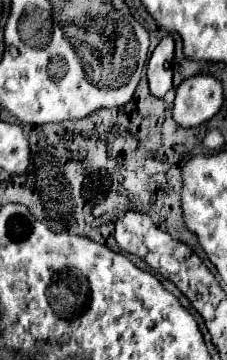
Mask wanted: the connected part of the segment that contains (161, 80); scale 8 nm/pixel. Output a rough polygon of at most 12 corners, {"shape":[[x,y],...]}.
{"shape":[[164,37],[148,61],[150,95],[172,89],[174,39]]}

